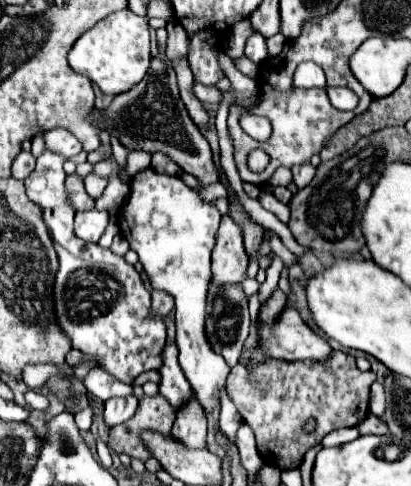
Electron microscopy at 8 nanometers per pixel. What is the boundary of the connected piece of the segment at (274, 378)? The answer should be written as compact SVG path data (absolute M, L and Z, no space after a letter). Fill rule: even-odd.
M331 352L331 356L323 362L319 360L301 360L301 362L283 362L283 360L265 360L251 364L253 370L249 370L247 364L237 364L231 368L227 376L227 394L235 402L239 414L243 420L253 428L257 450L265 464L277 466L279 470L297 468L305 456L305 452L313 446L317 446L331 430L357 426L361 424L369 414L369 388L375 382L375 372L361 372L355 364L355 356L347 352ZM249 380L257 380L263 384L263 390L255 390ZM307 418L317 420L317 428L311 434L305 434L301 428Z

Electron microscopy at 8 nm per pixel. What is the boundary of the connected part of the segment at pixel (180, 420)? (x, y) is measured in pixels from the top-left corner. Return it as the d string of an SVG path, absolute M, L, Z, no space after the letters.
M195 396L183 408L179 408L171 436L189 448L205 448L207 416Z

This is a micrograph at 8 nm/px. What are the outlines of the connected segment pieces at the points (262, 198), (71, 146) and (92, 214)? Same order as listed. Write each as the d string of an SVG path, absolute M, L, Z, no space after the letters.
M262 190L258 196L258 201L264 209L274 213L284 223L289 221L290 216L287 216L287 208L272 193Z
M53 128L51 132L45 132L45 144L49 150L65 156L65 158L71 158L75 154L81 152L81 144L79 140L67 132L67 128Z
M97 208L89 210L89 212L81 212L75 216L75 234L81 238L81 240L87 240L87 242L97 242L107 226L107 212L101 212Z

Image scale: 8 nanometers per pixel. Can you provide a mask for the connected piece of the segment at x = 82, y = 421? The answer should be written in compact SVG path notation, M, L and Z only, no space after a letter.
M83 408L83 410L79 410L77 414L75 414L75 422L77 422L77 428L81 430L81 432L85 432L85 430L89 430L89 426L91 426L91 410L89 408Z

